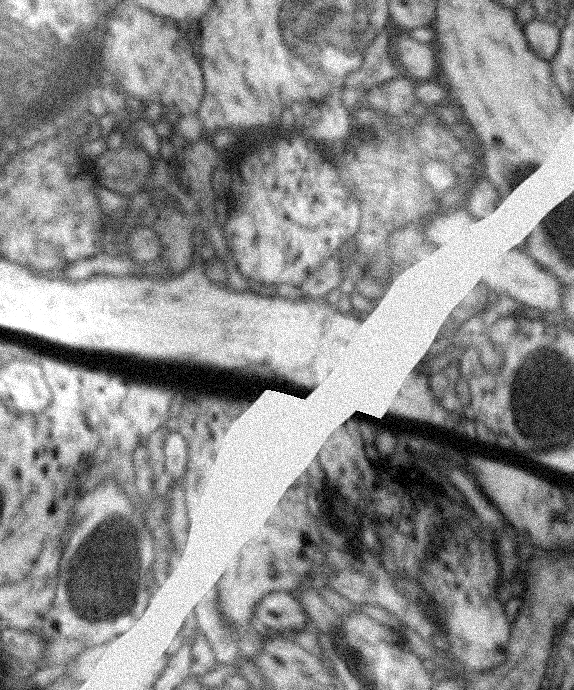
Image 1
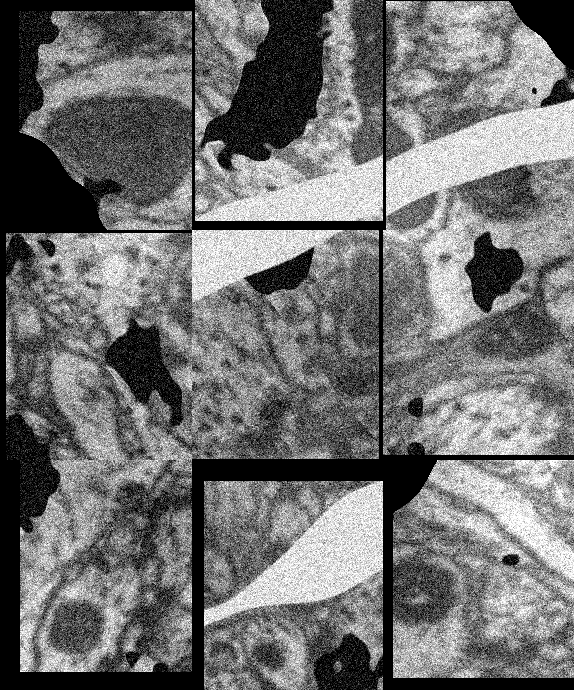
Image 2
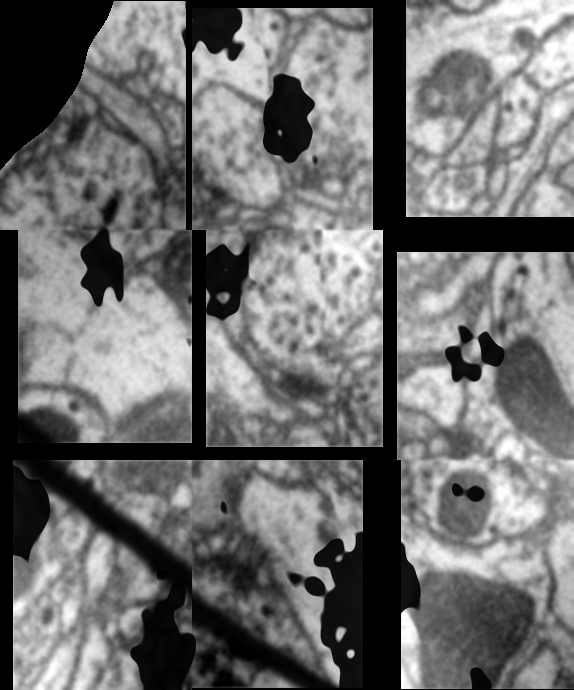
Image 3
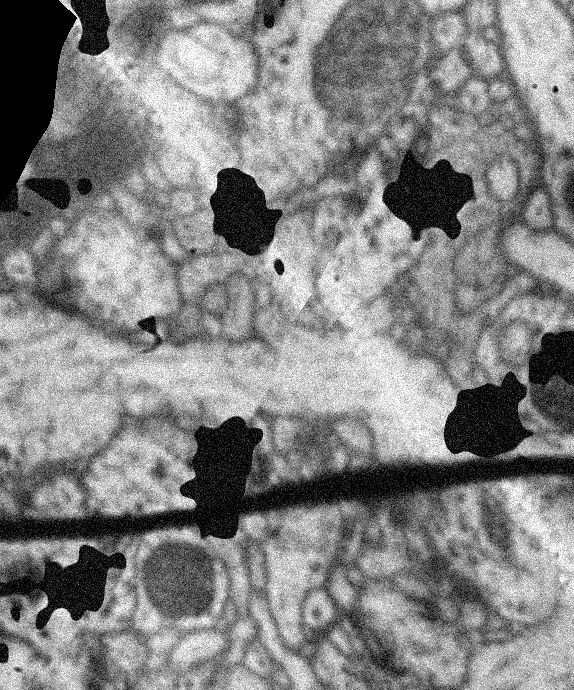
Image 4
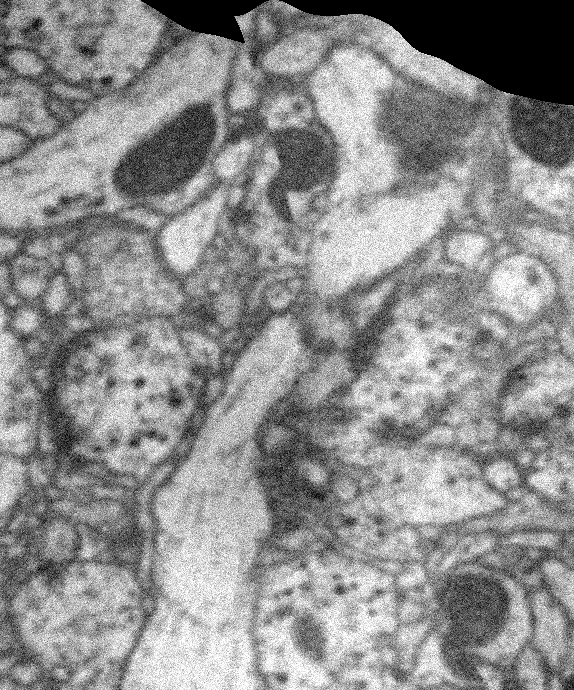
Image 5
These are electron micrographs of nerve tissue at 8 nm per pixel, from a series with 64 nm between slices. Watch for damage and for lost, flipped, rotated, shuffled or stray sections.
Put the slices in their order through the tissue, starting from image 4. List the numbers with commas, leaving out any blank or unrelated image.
4, 1, 5, 3, 2

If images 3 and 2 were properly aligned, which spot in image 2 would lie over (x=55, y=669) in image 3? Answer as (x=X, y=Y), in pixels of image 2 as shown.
(x=569, y=557)

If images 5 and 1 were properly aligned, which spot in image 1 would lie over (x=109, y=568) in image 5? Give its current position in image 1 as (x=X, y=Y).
(x=99, y=228)

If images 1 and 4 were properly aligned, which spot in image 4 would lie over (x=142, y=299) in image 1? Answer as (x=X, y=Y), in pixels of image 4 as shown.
(x=216, y=355)

